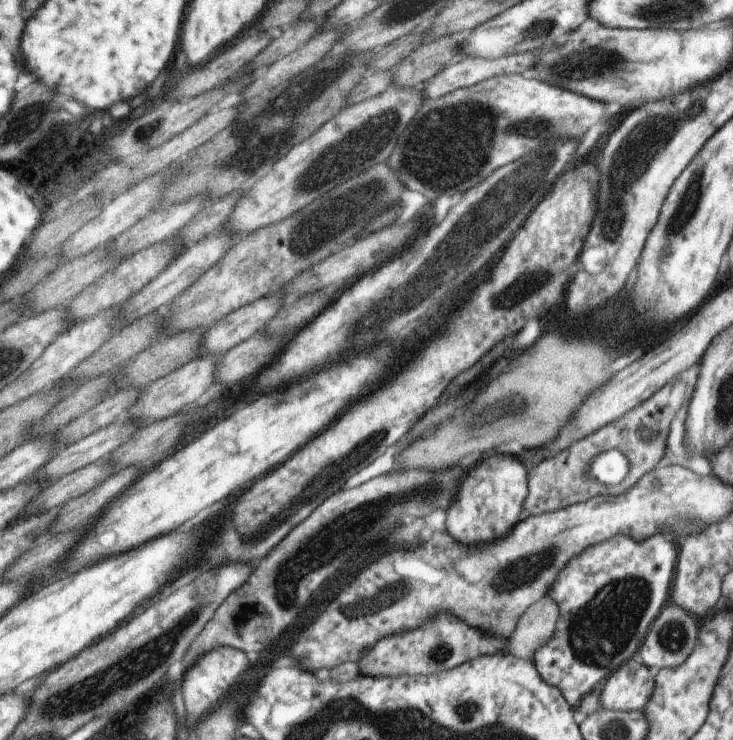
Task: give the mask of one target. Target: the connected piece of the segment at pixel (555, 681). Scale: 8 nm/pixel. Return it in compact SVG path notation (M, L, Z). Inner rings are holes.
M617 533L603 542L585 547L582 553L572 556L560 568L559 576L546 590L546 597L556 604L559 616L553 634L534 650L531 661L540 677L549 686L556 687L570 707L576 708L589 692L633 656L647 632L647 626L660 614L659 610L667 598L675 556L678 554L673 544L667 542L661 533L639 542L629 535Z

